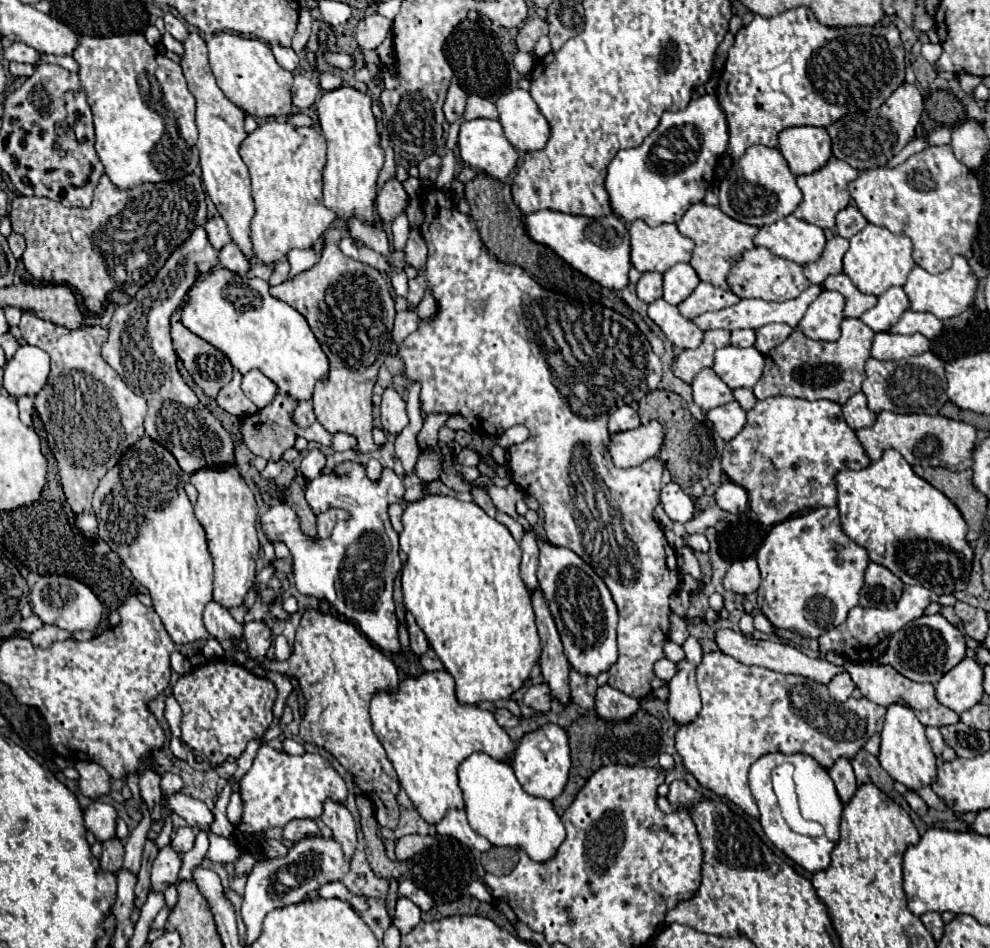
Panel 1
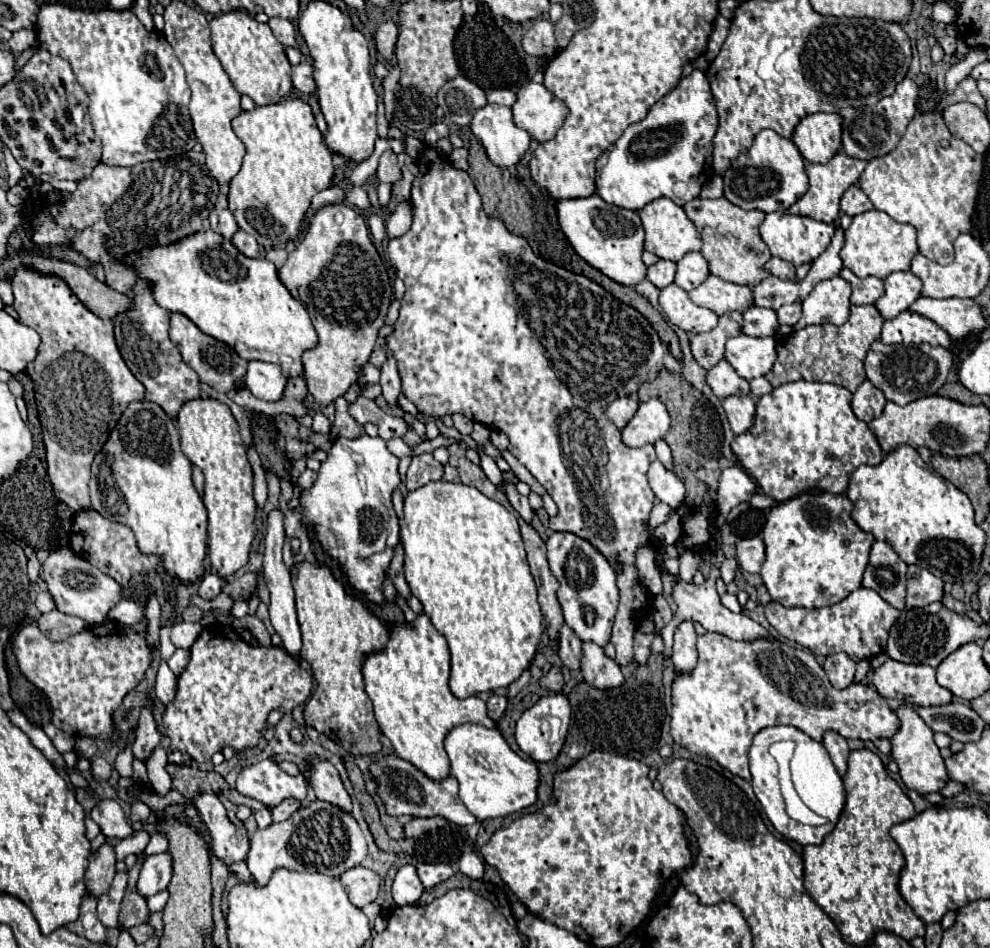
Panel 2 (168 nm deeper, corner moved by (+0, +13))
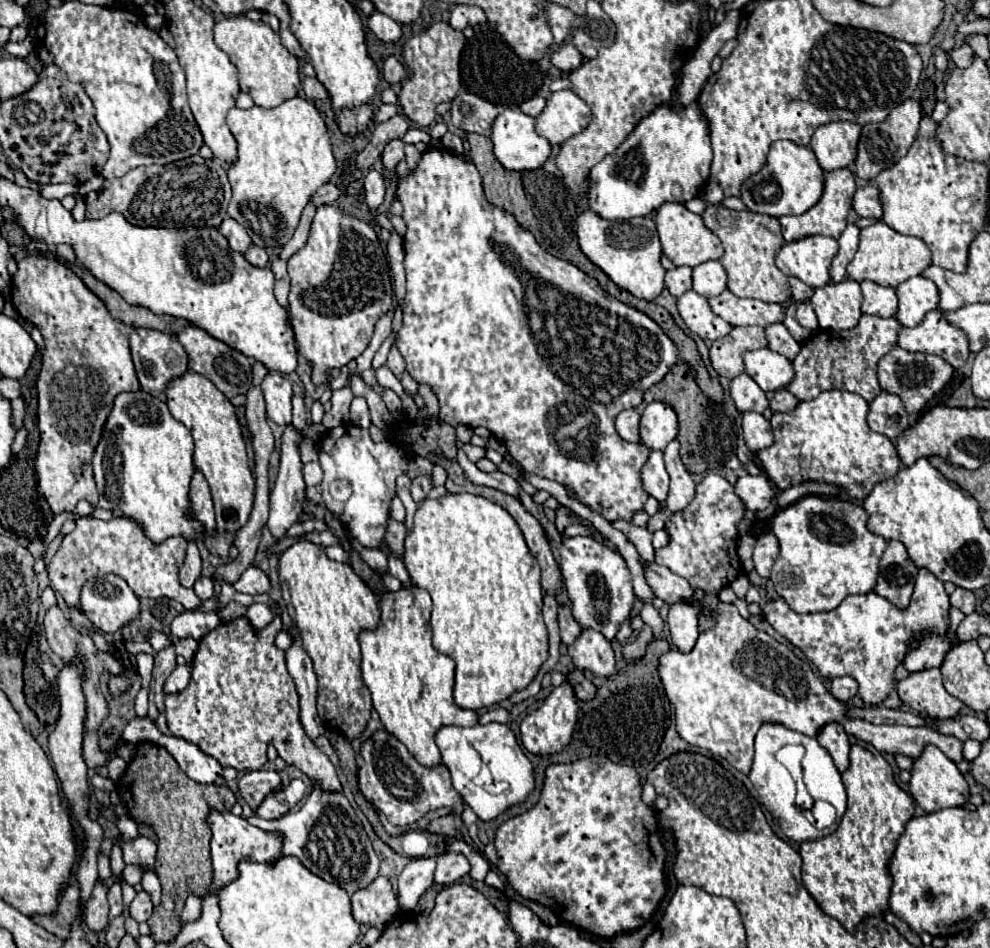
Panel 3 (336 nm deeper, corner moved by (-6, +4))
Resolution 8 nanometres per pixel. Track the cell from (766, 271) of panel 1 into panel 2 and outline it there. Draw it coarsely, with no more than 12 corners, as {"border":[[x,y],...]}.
{"border":[[770,257],[764,265],[770,275],[796,279],[796,267],[792,263]]}

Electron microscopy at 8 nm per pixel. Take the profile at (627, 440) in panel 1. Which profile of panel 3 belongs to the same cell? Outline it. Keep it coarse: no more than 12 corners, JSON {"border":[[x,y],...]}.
{"border":[[650,402],[640,418],[640,438],[664,450],[678,434],[676,412]]}

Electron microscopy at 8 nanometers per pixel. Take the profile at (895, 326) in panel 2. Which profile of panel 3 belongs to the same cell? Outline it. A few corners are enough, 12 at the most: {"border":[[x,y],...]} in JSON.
{"border":[[942,310],[902,328],[898,346],[968,362],[968,338]]}

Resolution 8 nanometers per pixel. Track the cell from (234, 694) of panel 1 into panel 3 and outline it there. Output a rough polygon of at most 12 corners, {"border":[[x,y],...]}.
{"border":[[280,608],[208,632],[168,728],[222,766],[260,770],[268,744],[328,792],[306,736]]}

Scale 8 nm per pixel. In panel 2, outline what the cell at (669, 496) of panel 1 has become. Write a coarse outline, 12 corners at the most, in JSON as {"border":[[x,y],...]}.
{"border":[[660,461],[648,469],[654,495],[680,509],[686,487]]}

